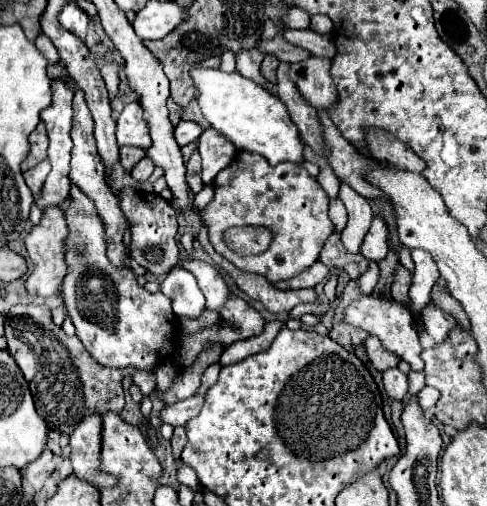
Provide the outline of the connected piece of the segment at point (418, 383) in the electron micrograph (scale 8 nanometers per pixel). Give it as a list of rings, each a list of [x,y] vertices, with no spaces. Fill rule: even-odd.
[[[411,370],[411,372],[409,372],[409,394],[405,396],[403,402],[407,402],[409,396],[417,394],[423,386],[425,386],[425,374],[423,374],[423,372],[415,372],[415,370]]]

